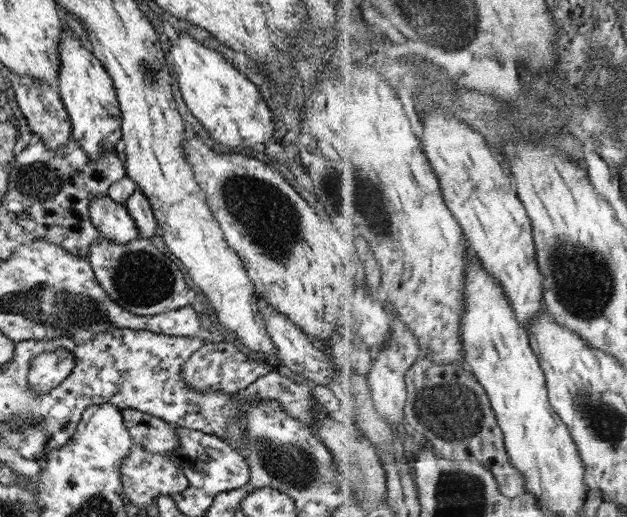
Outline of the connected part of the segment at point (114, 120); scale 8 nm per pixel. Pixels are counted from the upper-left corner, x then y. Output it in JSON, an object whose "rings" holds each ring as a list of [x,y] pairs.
{"rings":[[[65,25],[61,31],[58,57],[58,84],[55,88],[68,114],[71,137],[90,159],[98,159],[105,151],[117,147],[121,139],[121,119],[114,86],[98,58],[82,47]]]}

